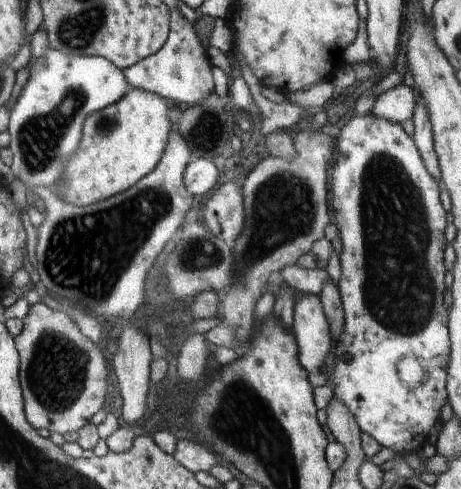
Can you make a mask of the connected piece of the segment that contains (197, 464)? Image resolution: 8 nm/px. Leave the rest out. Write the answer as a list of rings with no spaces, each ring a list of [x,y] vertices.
[[[177,440],[174,457],[193,473],[209,473],[220,460],[220,456],[215,454],[208,446],[202,442],[190,440]]]

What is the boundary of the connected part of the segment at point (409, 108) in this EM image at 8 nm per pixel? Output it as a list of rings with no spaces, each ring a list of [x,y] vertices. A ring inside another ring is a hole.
[[[402,82],[378,95],[369,112],[372,116],[382,118],[386,122],[402,124],[402,122],[414,117],[416,105],[412,86]]]

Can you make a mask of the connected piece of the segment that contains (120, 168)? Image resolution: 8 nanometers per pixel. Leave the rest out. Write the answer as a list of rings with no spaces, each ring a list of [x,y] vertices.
[[[131,88],[122,100],[92,113],[84,122],[79,150],[76,150],[76,154],[72,154],[71,159],[64,164],[64,174],[58,178],[52,188],[56,196],[68,204],[91,205],[123,193],[147,174],[152,173],[152,170],[159,166],[160,158],[163,158],[167,150],[168,136],[172,130],[172,122],[168,120],[168,114],[170,108],[160,96],[139,88]]]

